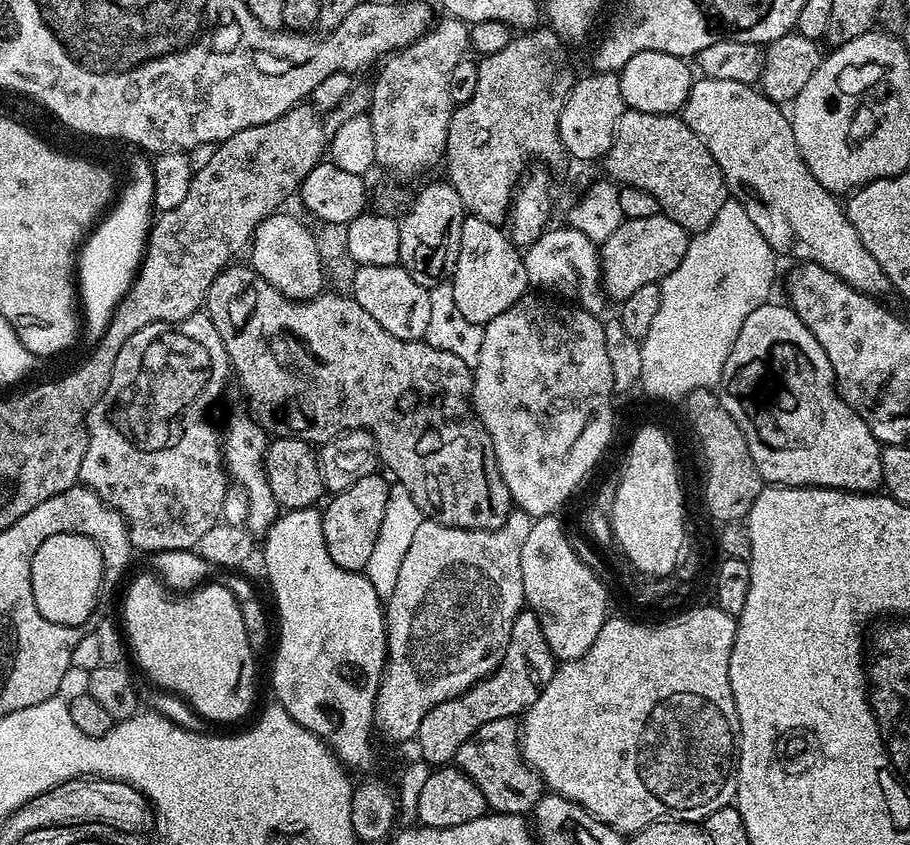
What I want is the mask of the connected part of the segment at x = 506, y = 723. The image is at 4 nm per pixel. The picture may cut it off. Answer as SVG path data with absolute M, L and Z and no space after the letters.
M513 717L494 718L494 722L486 722L486 726L478 726L478 730L474 730L474 734L470 734L470 738L466 738L462 746L458 746L455 767L461 768L474 782L474 786L482 790L482 798L486 798L492 812L524 816L531 813L546 791L540 775L524 761L524 754L520 751L520 730L521 725Z

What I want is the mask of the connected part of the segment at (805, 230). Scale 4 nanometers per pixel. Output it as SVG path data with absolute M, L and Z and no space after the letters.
M700 78L695 81L682 109L682 119L694 134L714 154L714 162L724 175L731 199L742 202L746 206L746 214L766 242L770 242L773 253L777 257L789 256L792 262L817 264L830 274L842 278L852 288L865 292L867 296L883 297L890 285L882 266L874 262L874 254L862 246L862 238L858 238L858 230L850 222L845 205L840 204L835 195L810 174L806 162L802 158L802 150L798 150L798 142L794 142L794 130L789 113L770 97L764 95L759 87L742 82L722 82Z

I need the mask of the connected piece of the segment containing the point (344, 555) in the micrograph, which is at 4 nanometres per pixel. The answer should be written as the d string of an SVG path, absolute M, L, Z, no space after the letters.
M379 471L371 472L366 478L358 478L354 486L335 493L332 501L322 508L322 534L326 538L326 550L330 550L330 558L342 566L342 570L364 572L370 554L373 553L374 542L378 539L382 518L385 517L389 481L380 477Z

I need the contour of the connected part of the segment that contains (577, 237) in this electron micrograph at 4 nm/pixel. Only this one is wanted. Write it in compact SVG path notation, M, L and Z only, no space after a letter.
M569 226L549 227L536 241L523 249L522 255L528 283L533 289L551 294L561 301L571 302L585 308L587 312L603 313L606 297L604 285L600 283L600 249L581 230Z

